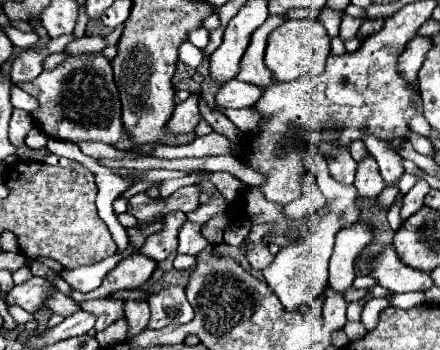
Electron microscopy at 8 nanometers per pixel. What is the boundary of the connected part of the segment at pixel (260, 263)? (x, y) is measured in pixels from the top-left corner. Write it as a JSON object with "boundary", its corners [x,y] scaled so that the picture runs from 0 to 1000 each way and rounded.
{"boundary":[[[591,640],[591,646],[577,646],[573,663],[564,669],[564,680],[555,686],[559,737],[564,737],[568,760],[582,771],[600,771],[623,743],[623,731],[609,714],[609,697],[595,686],[600,669],[609,669],[609,663],[614,663],[614,651],[605,640]]]}

